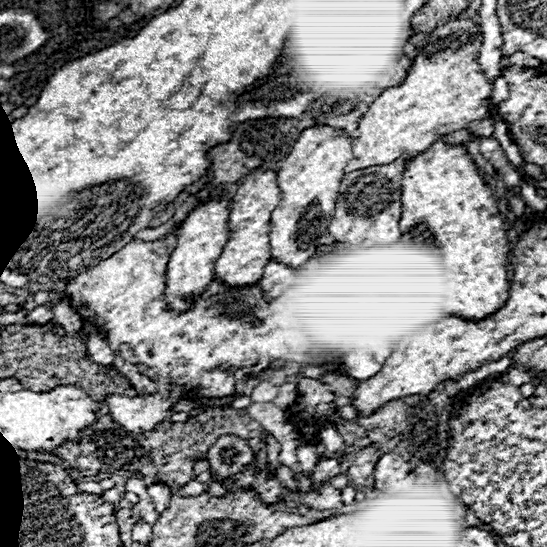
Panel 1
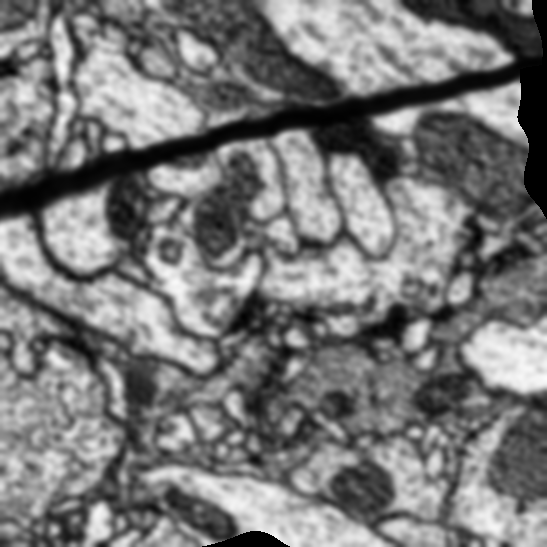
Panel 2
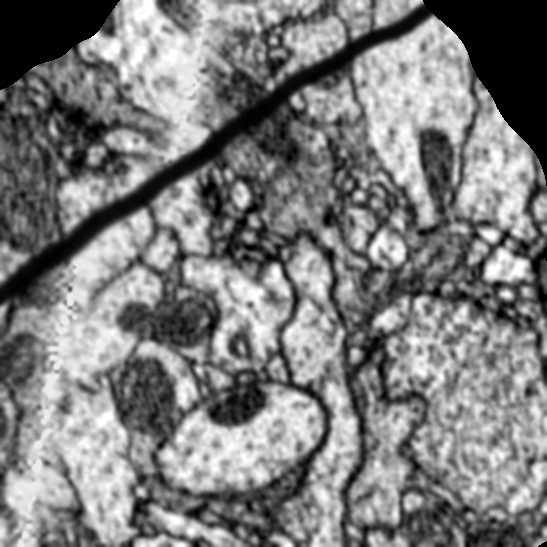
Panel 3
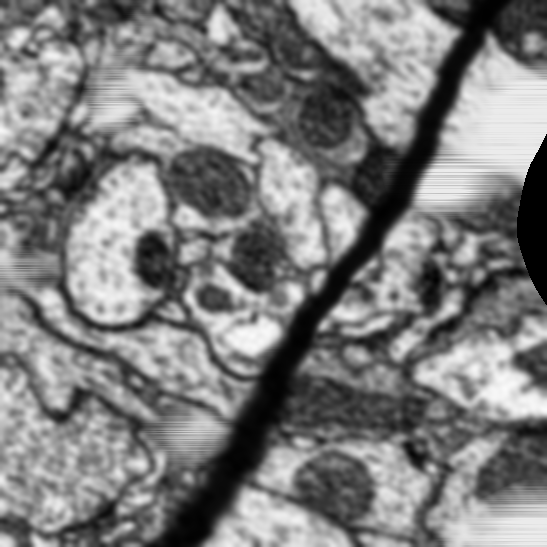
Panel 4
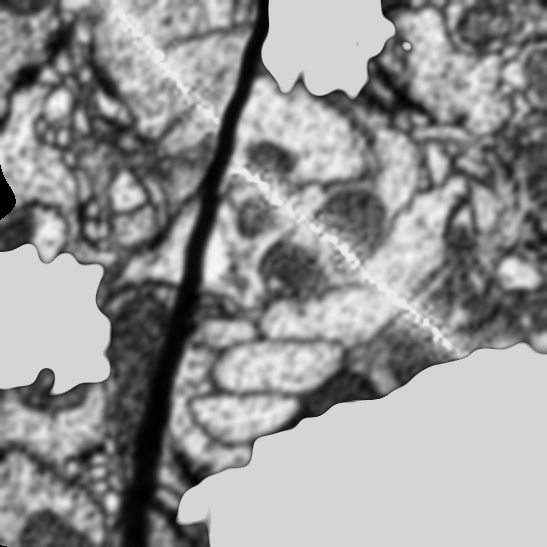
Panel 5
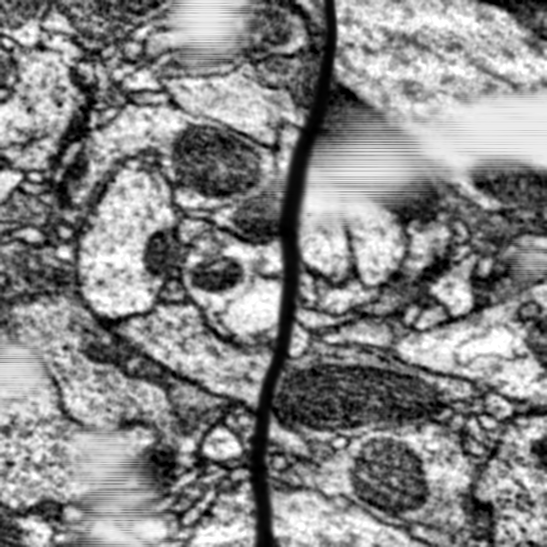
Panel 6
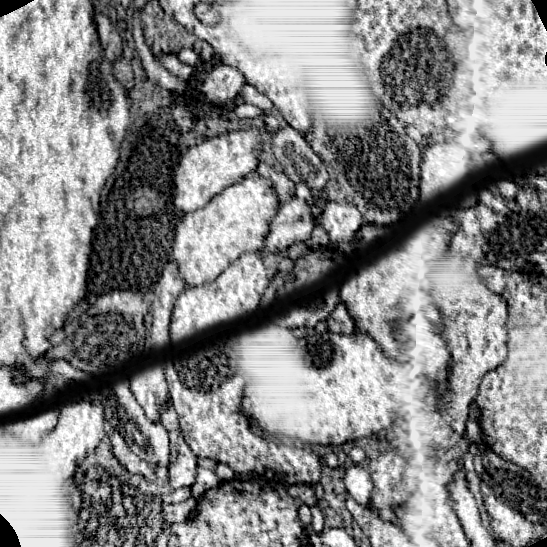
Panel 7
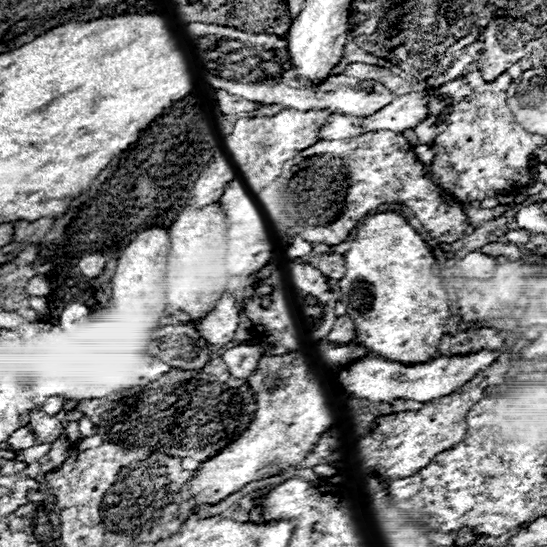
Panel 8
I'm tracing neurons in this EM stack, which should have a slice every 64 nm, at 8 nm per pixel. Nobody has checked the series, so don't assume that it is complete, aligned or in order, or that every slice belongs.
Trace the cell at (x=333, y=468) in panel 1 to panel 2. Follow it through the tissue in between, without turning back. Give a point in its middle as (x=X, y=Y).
(x=254, y=444)

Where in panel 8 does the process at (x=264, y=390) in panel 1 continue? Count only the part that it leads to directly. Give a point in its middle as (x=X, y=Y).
(x=241, y=360)

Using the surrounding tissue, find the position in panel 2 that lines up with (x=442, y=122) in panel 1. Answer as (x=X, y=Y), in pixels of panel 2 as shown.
(x=115, y=120)

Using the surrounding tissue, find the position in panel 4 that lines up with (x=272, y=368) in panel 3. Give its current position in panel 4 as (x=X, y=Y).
(x=175, y=304)

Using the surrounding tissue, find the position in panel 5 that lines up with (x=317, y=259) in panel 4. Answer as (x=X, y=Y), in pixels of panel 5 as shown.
(x=276, y=330)

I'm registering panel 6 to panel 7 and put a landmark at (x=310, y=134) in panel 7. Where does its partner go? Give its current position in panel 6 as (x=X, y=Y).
(x=373, y=351)

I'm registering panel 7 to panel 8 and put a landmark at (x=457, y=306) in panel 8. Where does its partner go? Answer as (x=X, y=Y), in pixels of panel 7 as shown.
(x=385, y=440)

